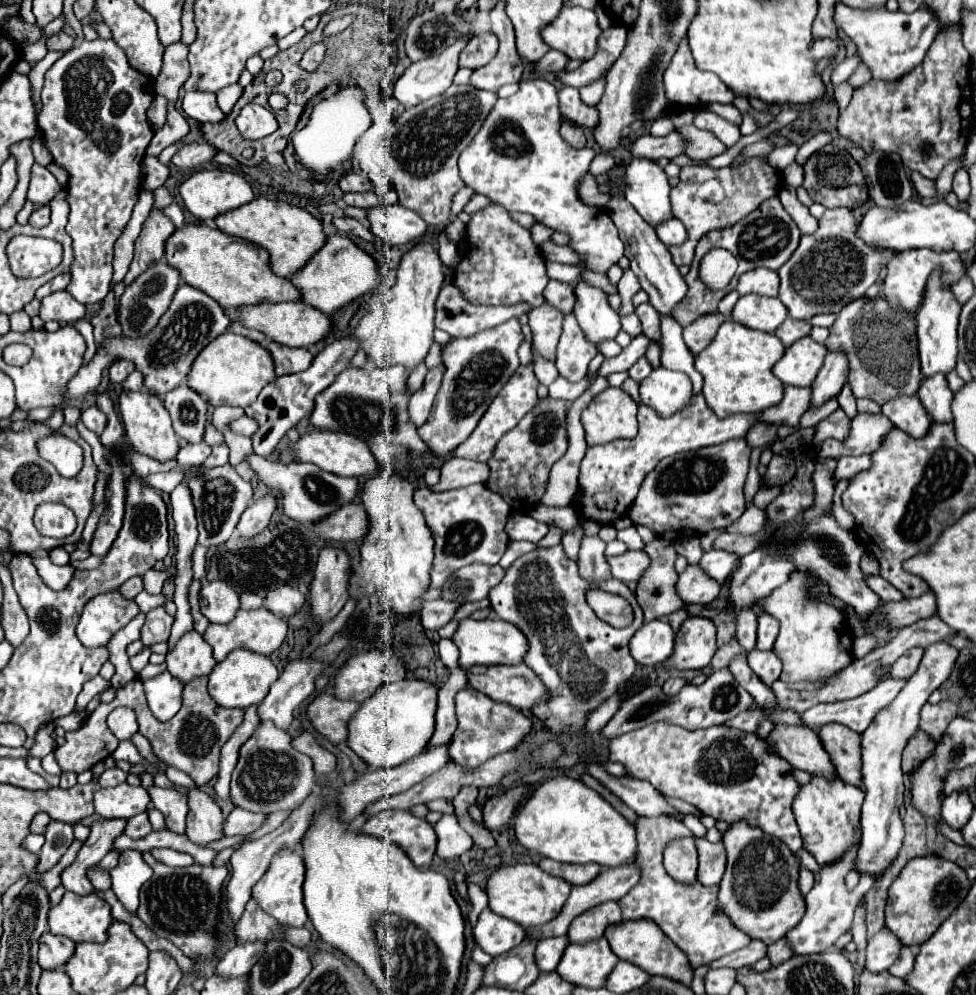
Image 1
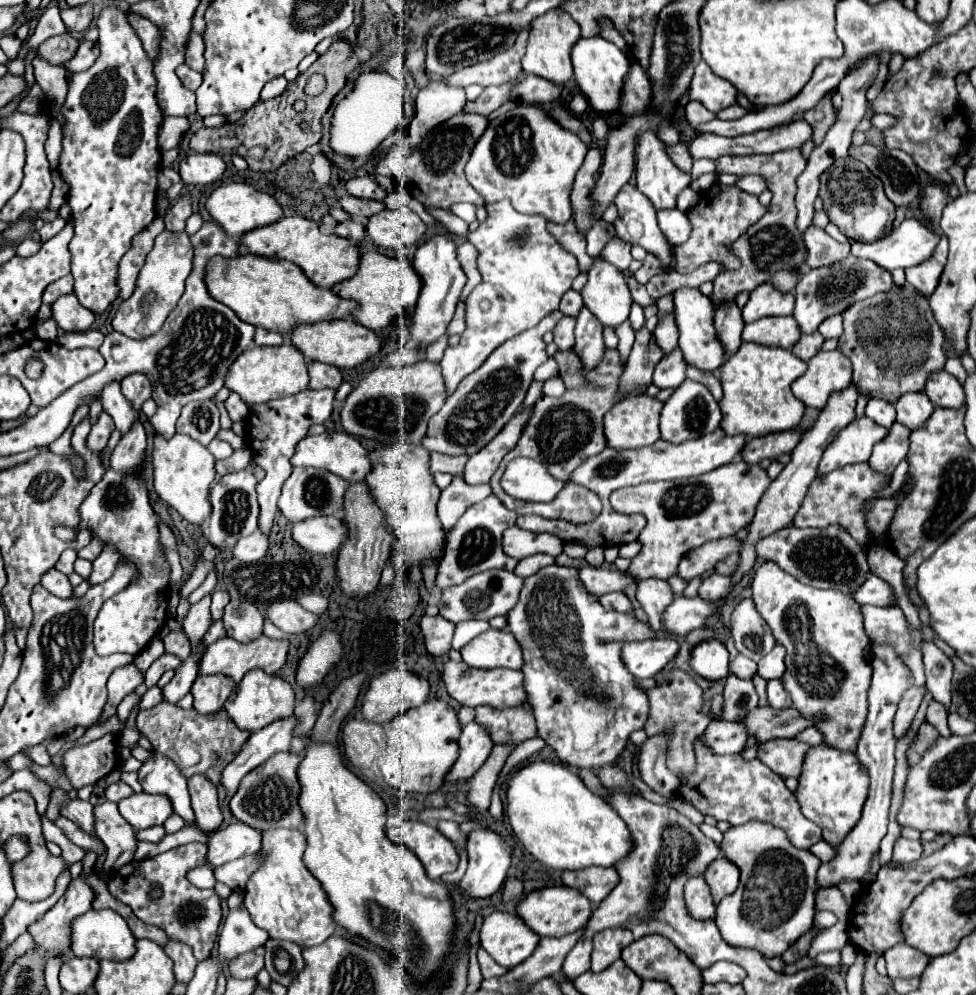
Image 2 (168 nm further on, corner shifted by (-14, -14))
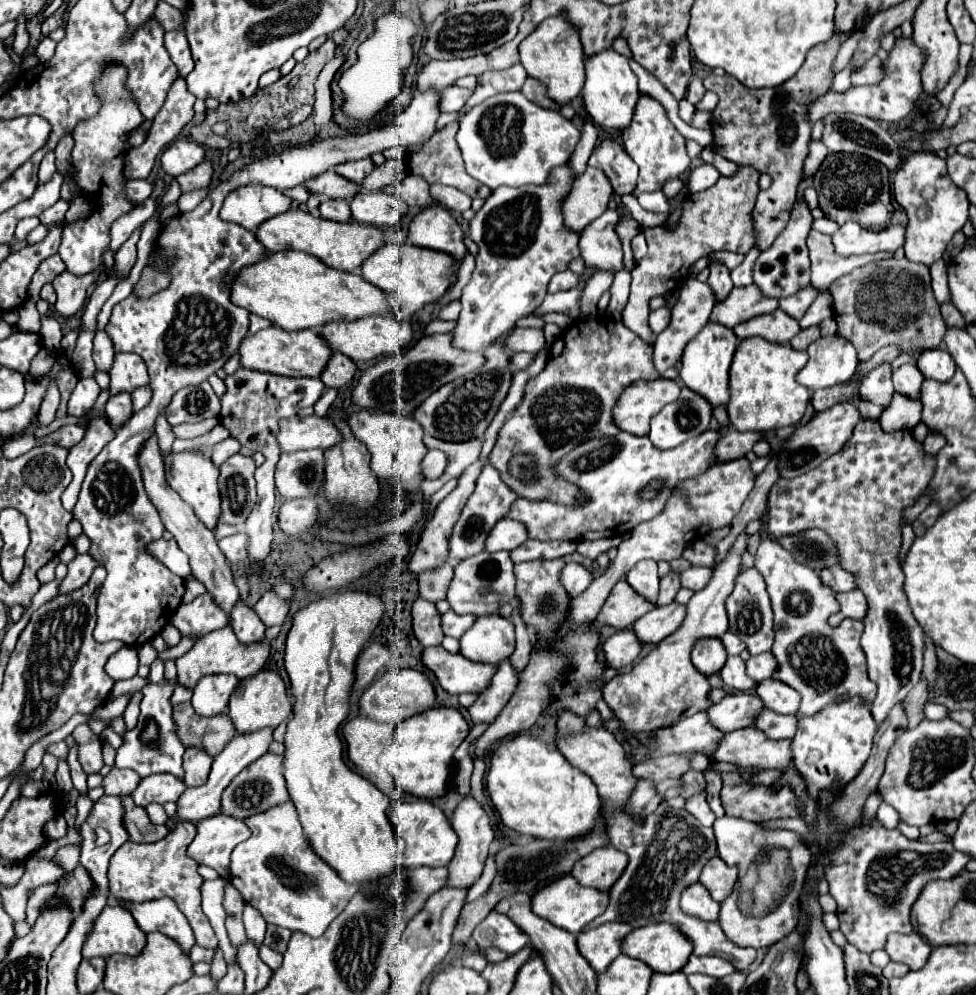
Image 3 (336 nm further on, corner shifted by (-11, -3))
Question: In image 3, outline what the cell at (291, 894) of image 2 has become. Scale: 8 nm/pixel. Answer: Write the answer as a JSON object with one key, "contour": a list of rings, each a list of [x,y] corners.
{"contour":[[[293,801],[275,805],[273,809],[267,809],[267,813],[247,817],[245,825],[251,831],[251,837],[239,843],[231,853],[233,887],[243,895],[245,903],[261,911],[267,923],[321,937],[359,891],[359,883],[341,881],[339,873],[329,869],[329,865],[313,853],[297,819]]]}

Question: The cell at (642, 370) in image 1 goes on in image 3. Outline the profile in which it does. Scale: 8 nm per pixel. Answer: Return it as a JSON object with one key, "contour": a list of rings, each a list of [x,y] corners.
{"contour":[[[687,279],[683,283],[683,287],[679,289],[679,299],[673,305],[671,325],[661,335],[657,335],[657,339],[655,339],[653,365],[655,365],[659,375],[679,361],[679,357],[681,357],[681,353],[685,349],[685,341],[693,339],[697,335],[697,329],[705,327],[705,321],[709,321],[709,315],[711,315],[711,309],[715,307],[715,303],[717,303],[717,299],[715,299],[715,293],[713,293],[709,283],[701,283],[697,279]]]}

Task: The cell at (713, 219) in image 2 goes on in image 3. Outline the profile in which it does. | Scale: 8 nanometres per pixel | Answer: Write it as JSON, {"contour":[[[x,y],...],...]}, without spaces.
{"contour":[[[739,167],[739,171],[731,177],[719,177],[719,181],[695,195],[687,195],[683,201],[681,217],[675,229],[665,225],[647,227],[643,235],[647,235],[647,255],[637,261],[631,271],[631,295],[621,313],[621,321],[641,339],[653,343],[653,333],[647,325],[649,315],[649,299],[669,293],[677,289],[677,285],[687,277],[687,269],[695,263],[695,257],[705,257],[715,251],[733,251],[747,253],[755,245],[755,229],[753,229],[753,205],[759,193],[759,171],[753,167]]]}

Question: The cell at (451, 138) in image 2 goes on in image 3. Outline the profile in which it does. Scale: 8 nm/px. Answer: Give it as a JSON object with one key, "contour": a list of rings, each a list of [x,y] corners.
{"contour":[[[451,123],[447,125],[445,129],[437,131],[425,145],[423,149],[419,151],[413,151],[409,155],[409,171],[411,173],[417,173],[417,175],[423,175],[427,179],[427,183],[443,183],[443,185],[451,185],[451,187],[457,187],[459,191],[463,191],[465,195],[469,195],[471,199],[475,197],[481,197],[481,199],[487,199],[487,195],[491,193],[491,189],[487,189],[487,185],[481,185],[477,179],[473,179],[471,175],[467,175],[465,171],[465,165],[463,165],[463,157],[461,157],[461,149],[455,141],[455,133],[457,133],[459,125],[457,123]]]}

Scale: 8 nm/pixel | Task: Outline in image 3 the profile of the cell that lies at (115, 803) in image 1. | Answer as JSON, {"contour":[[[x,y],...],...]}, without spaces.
{"contour":[[[157,773],[149,775],[141,781],[141,785],[133,791],[133,801],[141,807],[147,807],[149,803],[167,803],[177,801],[181,793],[187,789],[185,781],[179,777],[173,777],[171,773]]]}

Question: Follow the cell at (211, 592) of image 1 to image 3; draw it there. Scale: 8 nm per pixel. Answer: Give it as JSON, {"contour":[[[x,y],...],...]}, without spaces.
{"contour":[[[239,601],[231,613],[231,627],[237,635],[237,639],[245,645],[251,643],[259,643],[265,639],[265,625],[263,621],[253,613],[253,609],[249,609],[243,601]]]}

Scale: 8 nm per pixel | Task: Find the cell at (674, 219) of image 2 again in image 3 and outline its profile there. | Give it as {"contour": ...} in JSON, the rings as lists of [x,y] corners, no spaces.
{"contour":[[[663,191],[641,193],[637,197],[637,201],[645,211],[651,211],[651,213],[667,213],[669,211],[669,203],[667,203],[667,197],[663,195]]]}

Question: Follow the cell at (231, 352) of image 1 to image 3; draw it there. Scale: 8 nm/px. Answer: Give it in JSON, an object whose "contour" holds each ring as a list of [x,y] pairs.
{"contour":[[[271,325],[269,329],[263,329],[255,335],[247,335],[241,343],[239,355],[241,355],[241,365],[247,369],[257,369],[285,377],[319,377],[333,351],[325,343],[325,339],[313,329],[283,331],[281,327]]]}

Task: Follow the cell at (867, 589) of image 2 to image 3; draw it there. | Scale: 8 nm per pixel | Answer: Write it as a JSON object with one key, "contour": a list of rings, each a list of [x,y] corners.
{"contour":[[[833,565],[833,569],[823,569],[819,577],[821,577],[821,583],[825,583],[833,591],[855,589],[855,577],[837,565]]]}

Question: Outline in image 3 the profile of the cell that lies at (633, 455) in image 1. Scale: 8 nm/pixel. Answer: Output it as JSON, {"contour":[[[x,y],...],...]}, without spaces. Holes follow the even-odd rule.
{"contour":[[[625,431],[613,437],[585,441],[577,449],[569,451],[561,461],[557,461],[555,473],[563,481],[577,485],[579,491],[589,497],[587,505],[561,505],[553,501],[531,501],[517,497],[507,517],[523,523],[529,539],[539,541],[591,541],[625,535],[641,521],[657,517],[663,511],[665,501],[671,497],[671,489],[675,489],[681,481],[697,477],[713,465],[713,447],[719,437],[719,431],[705,431],[673,449],[657,449],[651,445],[649,437],[637,437]],[[659,477],[665,481],[665,491],[661,491],[661,495],[653,501],[641,501],[637,491],[651,479]]]}

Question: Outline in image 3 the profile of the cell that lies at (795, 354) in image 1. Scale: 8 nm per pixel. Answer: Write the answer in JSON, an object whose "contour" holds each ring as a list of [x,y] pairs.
{"contour":[[[839,335],[819,337],[813,345],[809,345],[807,353],[809,361],[797,373],[797,383],[811,391],[847,381],[859,365],[855,347]]]}

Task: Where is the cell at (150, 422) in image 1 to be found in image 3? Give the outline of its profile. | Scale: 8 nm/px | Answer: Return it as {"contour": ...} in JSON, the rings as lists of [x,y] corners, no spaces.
{"contour":[[[181,451],[181,453],[173,453],[171,459],[167,461],[169,471],[171,471],[171,479],[169,485],[179,493],[179,497],[189,503],[195,511],[195,515],[205,523],[207,529],[215,529],[219,515],[221,515],[221,497],[219,497],[219,489],[217,489],[217,477],[219,477],[219,469],[211,463],[209,457],[201,455],[201,453],[193,453],[193,451]]]}

